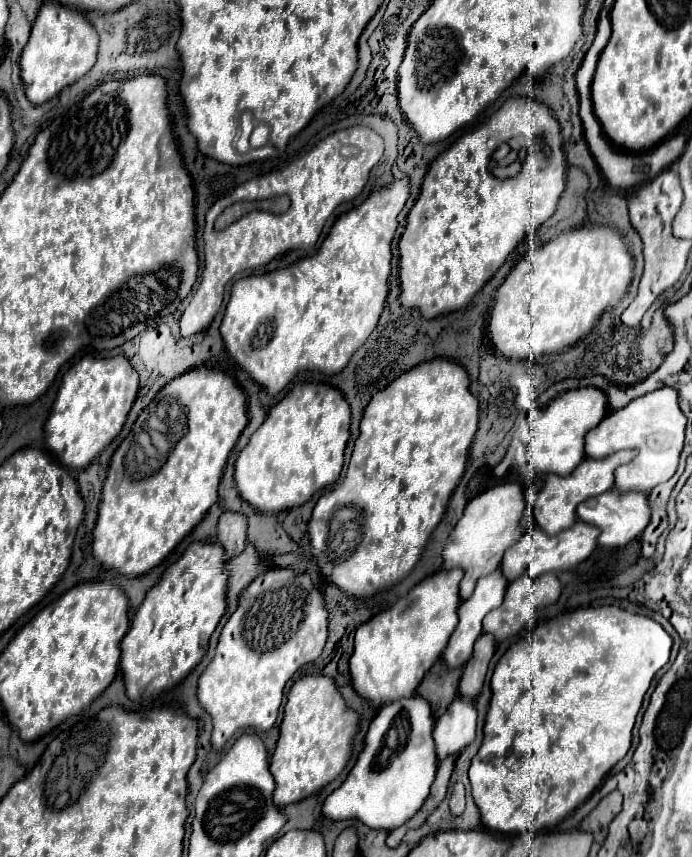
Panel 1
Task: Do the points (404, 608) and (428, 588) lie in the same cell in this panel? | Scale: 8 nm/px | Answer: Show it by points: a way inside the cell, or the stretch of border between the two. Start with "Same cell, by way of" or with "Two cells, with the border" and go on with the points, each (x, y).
Same cell, by way of (414, 594)

